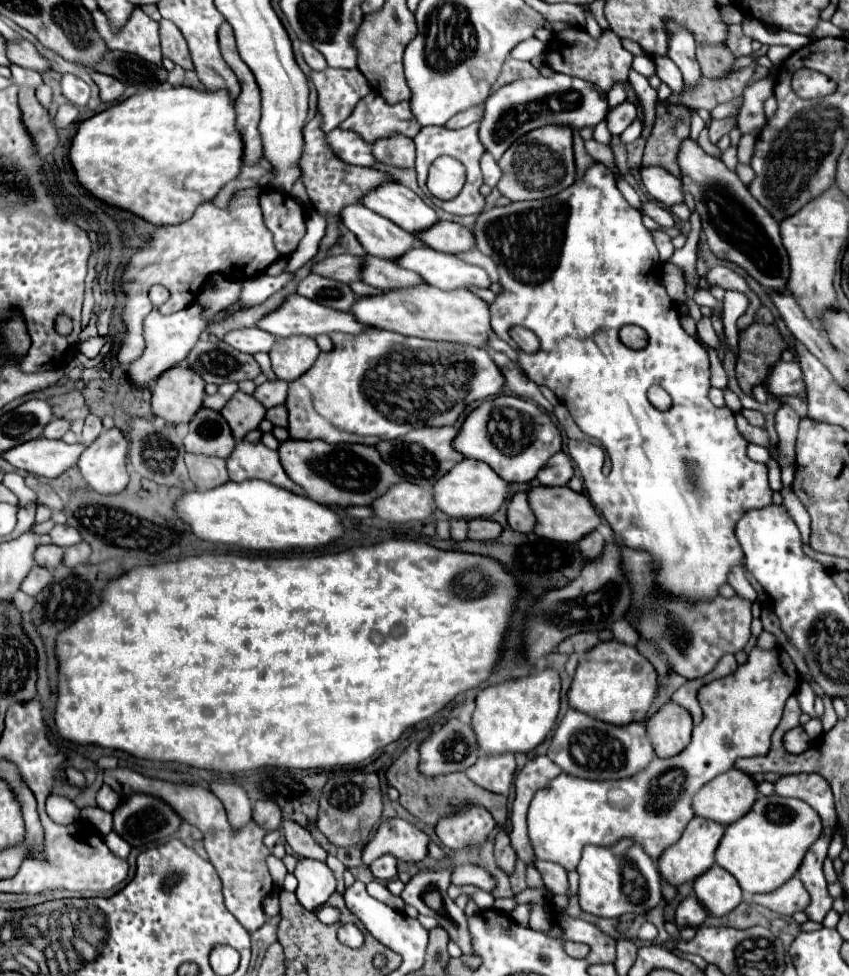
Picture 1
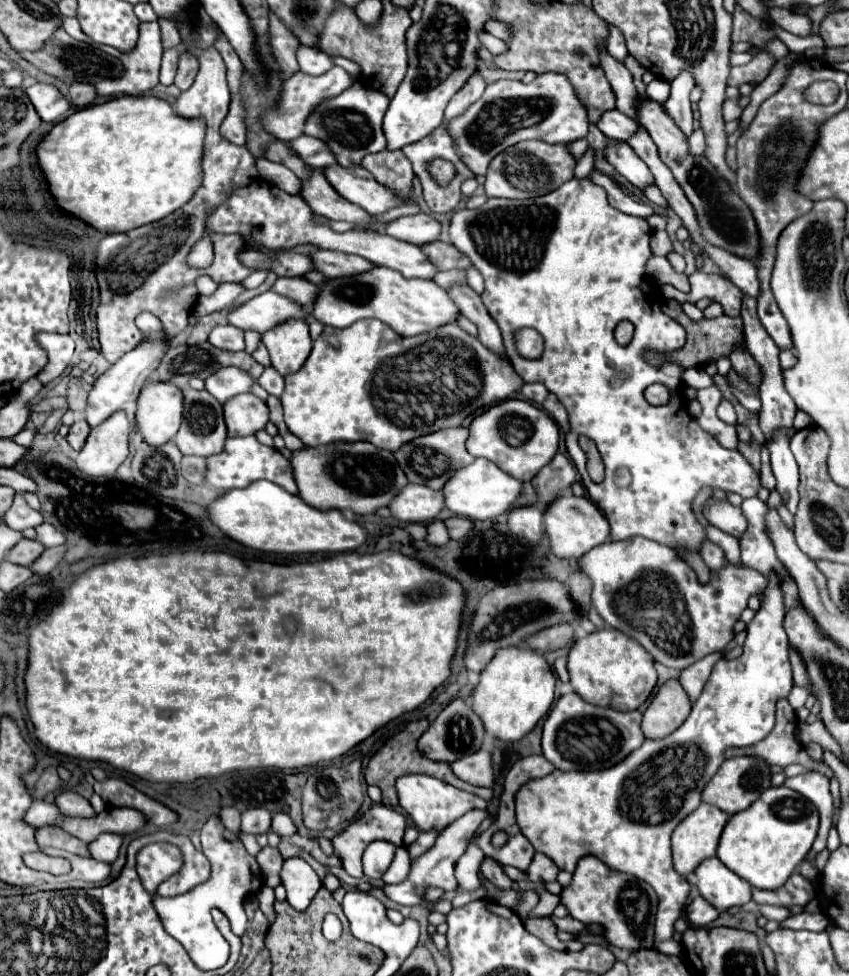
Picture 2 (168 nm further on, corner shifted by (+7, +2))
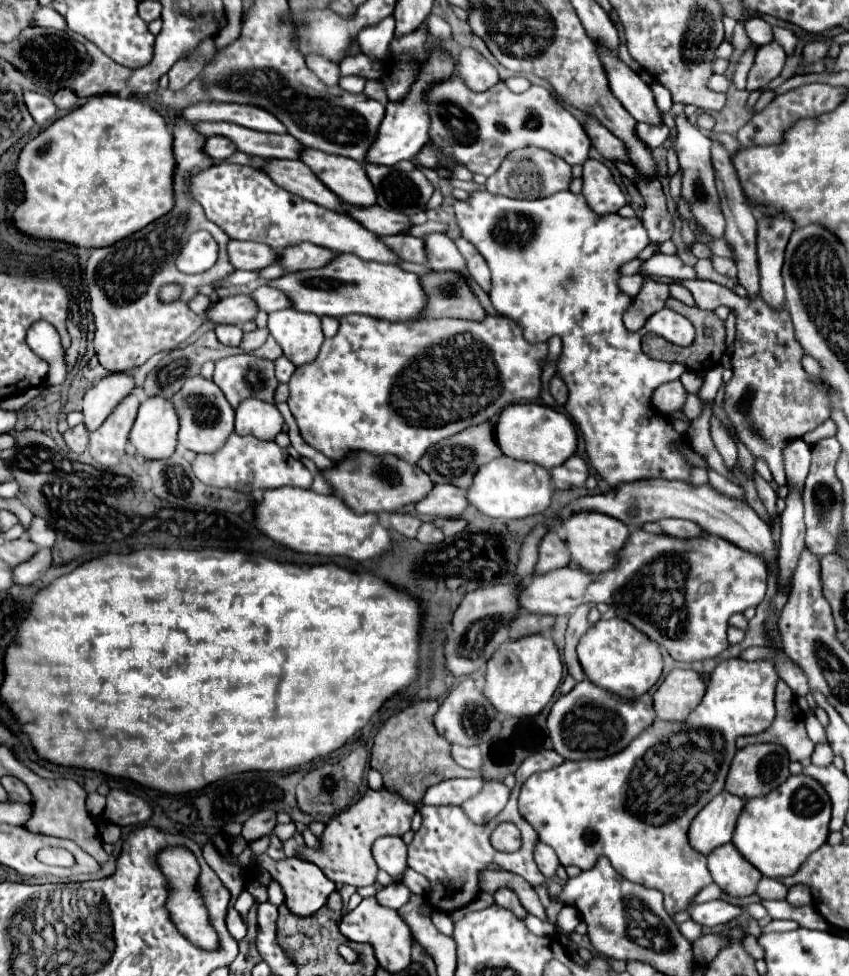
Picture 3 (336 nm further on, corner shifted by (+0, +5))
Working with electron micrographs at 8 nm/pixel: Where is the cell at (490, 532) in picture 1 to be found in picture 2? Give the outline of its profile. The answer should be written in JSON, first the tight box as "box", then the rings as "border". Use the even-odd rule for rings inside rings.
{"box":[443,517,471,539],"border":[[[449,517],[443,521],[451,539],[461,539],[471,531],[471,521],[465,517]]]}

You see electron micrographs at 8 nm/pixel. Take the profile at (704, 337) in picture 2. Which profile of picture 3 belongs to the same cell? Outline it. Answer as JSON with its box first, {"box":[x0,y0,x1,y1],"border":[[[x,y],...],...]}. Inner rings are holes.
{"box":[642,298,726,372],"border":[[[668,298],[668,300],[666,300],[666,308],[670,308],[670,310],[674,310],[674,312],[686,316],[686,318],[694,324],[694,328],[696,328],[696,338],[694,338],[694,342],[692,342],[690,346],[686,346],[686,348],[674,346],[674,344],[668,344],[668,342],[664,342],[664,344],[650,344],[650,340],[642,340],[644,352],[646,352],[650,358],[654,358],[654,360],[666,360],[666,362],[684,364],[684,366],[686,366],[688,370],[692,370],[692,372],[706,372],[706,370],[714,368],[714,366],[718,364],[718,360],[722,358],[724,350],[726,350],[726,328],[724,328],[724,322],[722,322],[712,310],[700,310],[700,308],[696,308],[696,306],[690,308],[690,306],[686,306],[684,302],[680,302],[680,300],[676,300],[676,298]]]}

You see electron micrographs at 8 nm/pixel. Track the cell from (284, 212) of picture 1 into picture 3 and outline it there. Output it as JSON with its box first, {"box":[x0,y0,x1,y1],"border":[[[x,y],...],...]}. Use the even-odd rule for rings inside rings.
{"box":[190,162,402,264],"border":[[[220,162],[192,178],[190,194],[204,206],[206,218],[218,224],[232,240],[254,240],[276,250],[310,242],[316,246],[326,246],[334,252],[356,254],[364,260],[376,260],[384,264],[402,262],[402,258],[392,248],[388,248],[378,234],[364,228],[352,216],[344,212],[330,212],[314,202],[294,196],[268,178],[268,174],[250,166]]]}

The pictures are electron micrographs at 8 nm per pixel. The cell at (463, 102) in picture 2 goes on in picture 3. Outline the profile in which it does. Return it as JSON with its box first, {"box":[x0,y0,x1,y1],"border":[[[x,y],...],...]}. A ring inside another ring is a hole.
{"box":[458,48,500,92],"border":[[[462,48],[458,52],[458,64],[460,78],[474,92],[484,92],[500,80],[494,66],[472,48]]]}

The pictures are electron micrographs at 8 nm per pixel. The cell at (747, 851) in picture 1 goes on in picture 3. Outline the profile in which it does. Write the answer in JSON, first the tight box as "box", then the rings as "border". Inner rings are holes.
{"box":[732,774,830,878],"border":[[[798,774],[790,776],[782,786],[774,788],[770,794],[754,798],[744,804],[744,810],[736,822],[732,844],[766,878],[786,878],[792,876],[802,866],[802,862],[826,842],[828,822],[830,822],[828,794],[822,790],[822,786],[818,786],[818,782],[806,778],[804,774]]]}

